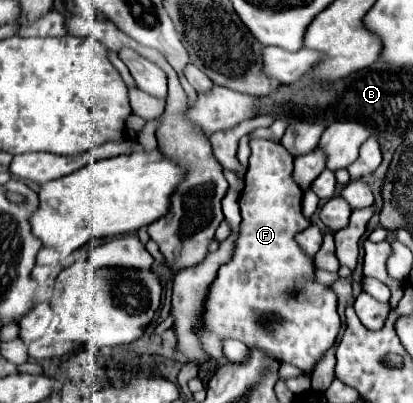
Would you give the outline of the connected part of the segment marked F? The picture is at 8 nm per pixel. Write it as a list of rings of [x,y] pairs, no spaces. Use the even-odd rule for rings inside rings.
[[[251,139],[251,157],[249,169],[245,173],[245,189],[241,193],[241,227],[235,241],[233,255],[229,263],[223,263],[217,271],[215,281],[209,285],[209,293],[205,297],[205,313],[201,315],[201,343],[209,357],[223,359],[221,341],[231,337],[243,341],[247,347],[259,347],[269,355],[279,357],[279,361],[287,361],[297,365],[303,371],[311,371],[321,355],[333,345],[337,339],[341,319],[337,315],[337,297],[333,289],[325,285],[317,285],[313,281],[313,259],[303,253],[303,249],[295,243],[295,233],[307,229],[311,221],[301,213],[301,197],[303,191],[291,177],[293,173],[293,155],[281,145],[265,139]],[[297,289],[295,297],[289,297],[289,291]]]

